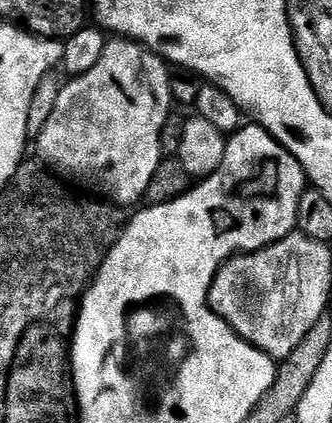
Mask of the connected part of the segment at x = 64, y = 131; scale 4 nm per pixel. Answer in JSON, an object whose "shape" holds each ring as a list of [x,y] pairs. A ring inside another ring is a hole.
{"shape":[[[120,36],[106,41],[99,64],[95,64],[91,72],[78,74],[62,85],[59,100],[55,100],[55,112],[51,112],[47,124],[43,124],[43,132],[35,140],[36,157],[58,179],[74,187],[82,186],[77,188],[98,199],[108,200],[122,208],[129,208],[132,202],[140,203],[163,157],[163,124],[171,117],[172,110],[169,109],[175,106],[169,87],[170,77],[171,70],[165,59],[141,43]]]}

